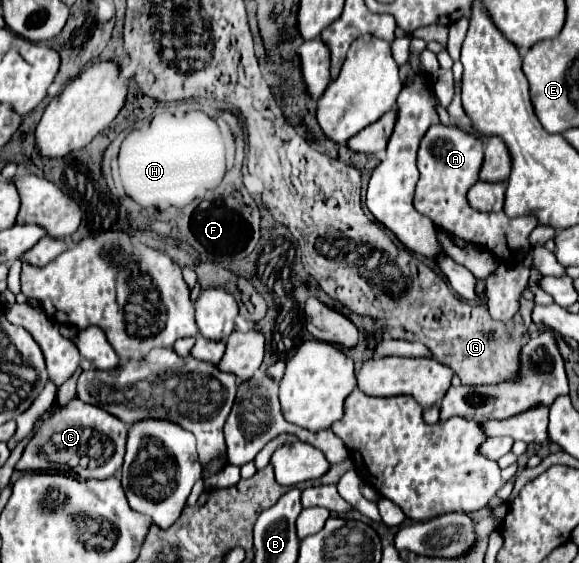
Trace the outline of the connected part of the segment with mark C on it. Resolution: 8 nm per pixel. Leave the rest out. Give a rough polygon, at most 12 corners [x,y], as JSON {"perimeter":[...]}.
{"perimeter":[[77,397],[45,411],[17,471],[109,479],[127,427]]}

